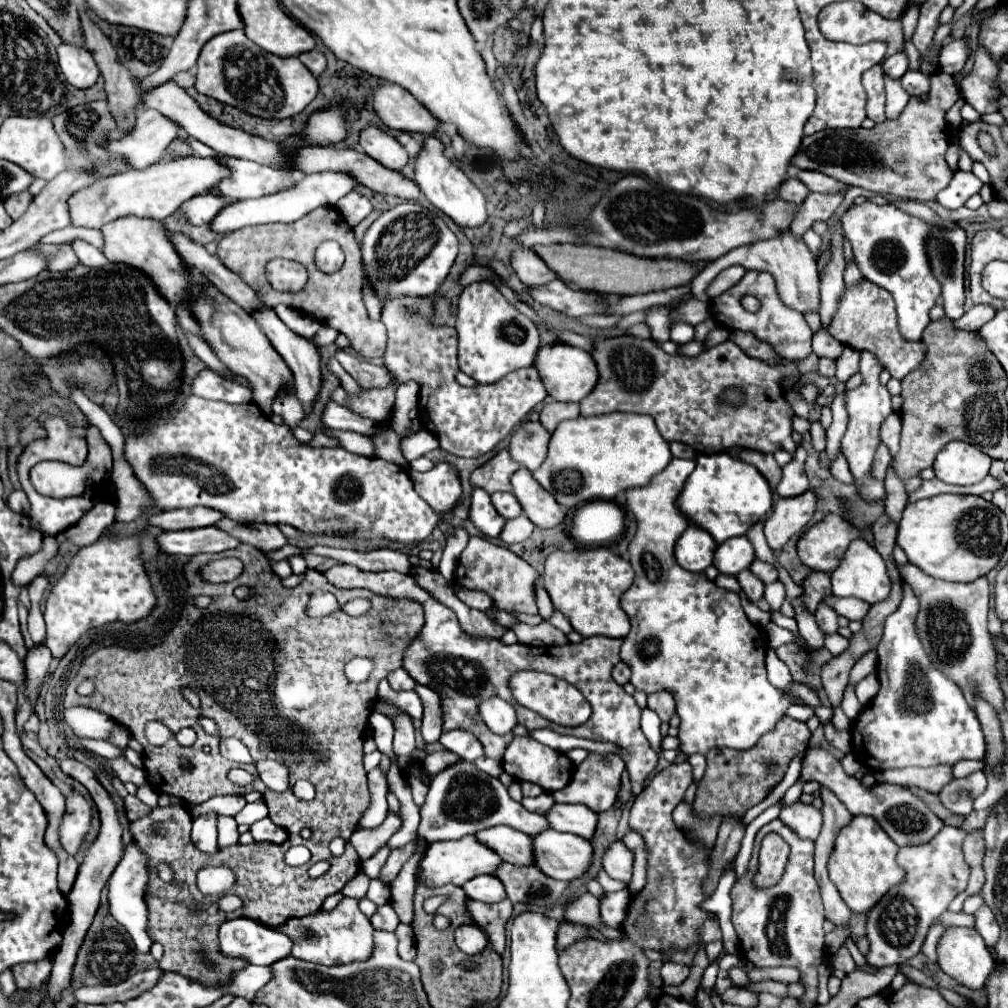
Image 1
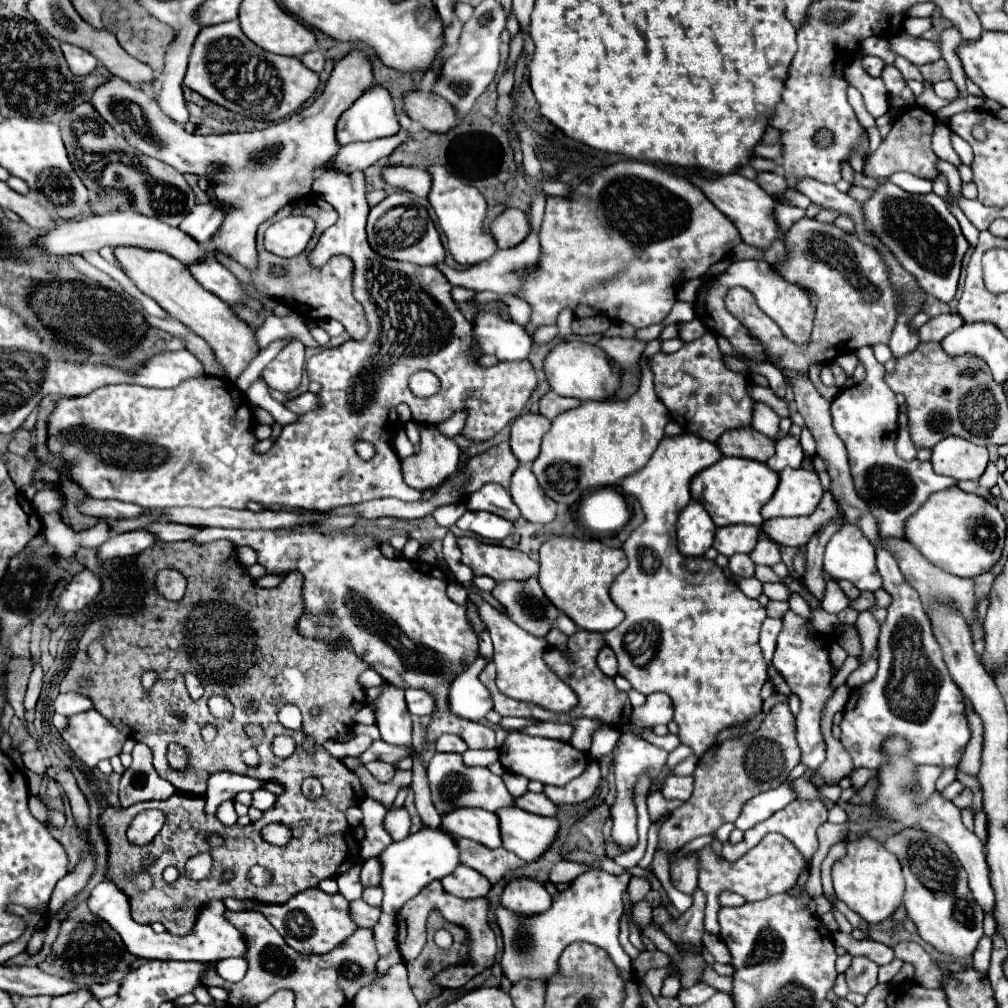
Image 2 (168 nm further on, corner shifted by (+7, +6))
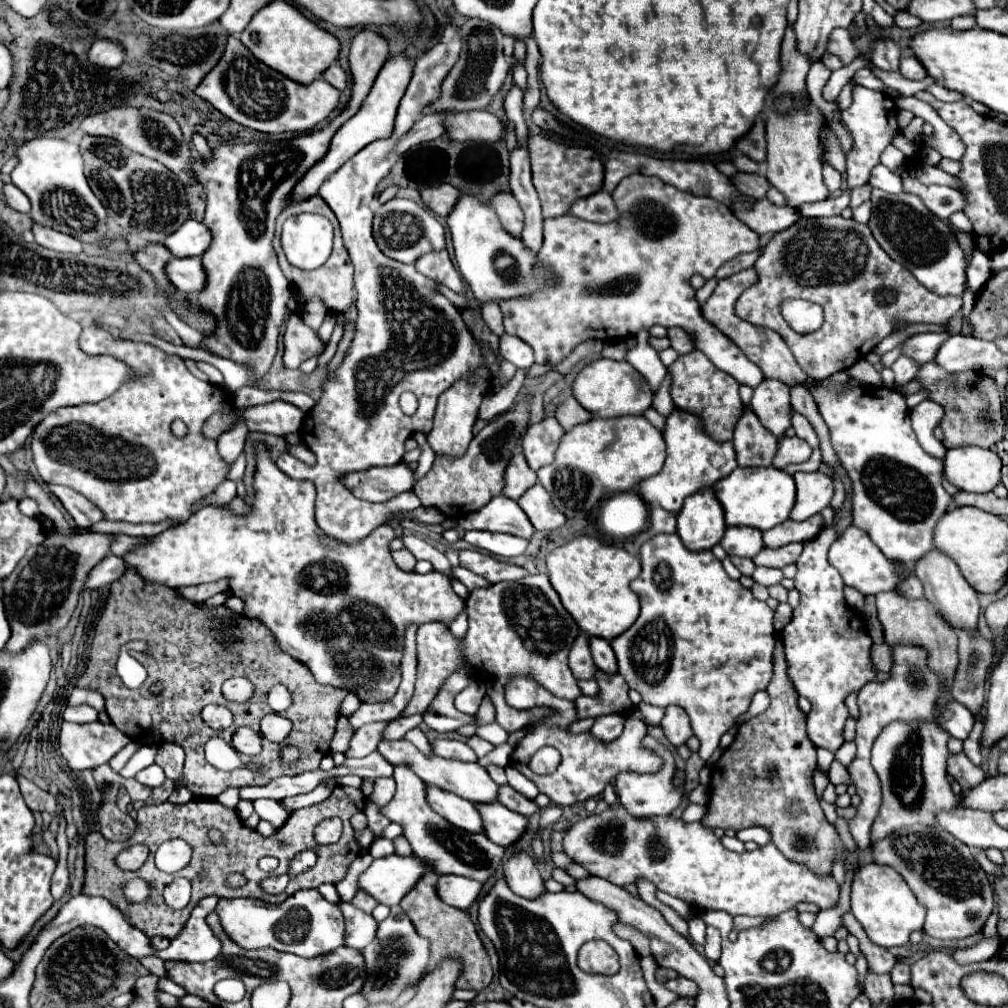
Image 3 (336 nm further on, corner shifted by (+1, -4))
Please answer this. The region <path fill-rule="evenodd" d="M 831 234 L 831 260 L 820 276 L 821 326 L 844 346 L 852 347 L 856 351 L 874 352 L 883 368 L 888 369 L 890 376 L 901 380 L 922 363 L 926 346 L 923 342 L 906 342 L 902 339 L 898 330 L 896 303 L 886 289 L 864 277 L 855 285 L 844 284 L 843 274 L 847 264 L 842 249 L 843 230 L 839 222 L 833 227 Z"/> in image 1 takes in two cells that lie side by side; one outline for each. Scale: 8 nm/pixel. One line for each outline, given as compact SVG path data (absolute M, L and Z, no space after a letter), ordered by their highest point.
M838 222L831 233L829 240L832 256L829 264L820 276L820 305L819 316L821 326L825 330L828 329L828 324L832 321L836 309L838 309L838 302L844 291L843 274L846 267L844 259L844 251L842 249L843 230Z
M862 277L855 285L844 286L838 309L828 324L827 331L844 346L852 347L856 351L874 352L883 368L888 369L890 376L901 380L922 363L926 346L923 342L906 342L902 339L895 305L891 293Z

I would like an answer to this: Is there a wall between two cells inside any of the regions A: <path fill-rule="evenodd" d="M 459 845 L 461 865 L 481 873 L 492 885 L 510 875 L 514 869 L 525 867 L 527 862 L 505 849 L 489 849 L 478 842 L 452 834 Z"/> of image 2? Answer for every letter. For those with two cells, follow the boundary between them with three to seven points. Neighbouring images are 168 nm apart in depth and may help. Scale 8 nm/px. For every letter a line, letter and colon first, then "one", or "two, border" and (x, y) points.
A: one

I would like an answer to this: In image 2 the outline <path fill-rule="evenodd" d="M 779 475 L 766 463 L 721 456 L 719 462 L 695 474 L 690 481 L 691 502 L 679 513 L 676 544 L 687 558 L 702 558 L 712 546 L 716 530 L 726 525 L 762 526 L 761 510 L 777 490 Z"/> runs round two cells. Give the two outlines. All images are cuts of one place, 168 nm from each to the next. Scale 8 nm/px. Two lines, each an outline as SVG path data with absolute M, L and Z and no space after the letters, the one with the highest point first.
M721 456L719 462L702 469L691 478L690 494L692 500L703 504L718 528L741 524L762 526L761 510L775 494L778 483L779 475L771 471L766 463L742 457Z
M691 500L677 520L676 544L679 553L687 558L702 558L712 546L717 529L703 504Z

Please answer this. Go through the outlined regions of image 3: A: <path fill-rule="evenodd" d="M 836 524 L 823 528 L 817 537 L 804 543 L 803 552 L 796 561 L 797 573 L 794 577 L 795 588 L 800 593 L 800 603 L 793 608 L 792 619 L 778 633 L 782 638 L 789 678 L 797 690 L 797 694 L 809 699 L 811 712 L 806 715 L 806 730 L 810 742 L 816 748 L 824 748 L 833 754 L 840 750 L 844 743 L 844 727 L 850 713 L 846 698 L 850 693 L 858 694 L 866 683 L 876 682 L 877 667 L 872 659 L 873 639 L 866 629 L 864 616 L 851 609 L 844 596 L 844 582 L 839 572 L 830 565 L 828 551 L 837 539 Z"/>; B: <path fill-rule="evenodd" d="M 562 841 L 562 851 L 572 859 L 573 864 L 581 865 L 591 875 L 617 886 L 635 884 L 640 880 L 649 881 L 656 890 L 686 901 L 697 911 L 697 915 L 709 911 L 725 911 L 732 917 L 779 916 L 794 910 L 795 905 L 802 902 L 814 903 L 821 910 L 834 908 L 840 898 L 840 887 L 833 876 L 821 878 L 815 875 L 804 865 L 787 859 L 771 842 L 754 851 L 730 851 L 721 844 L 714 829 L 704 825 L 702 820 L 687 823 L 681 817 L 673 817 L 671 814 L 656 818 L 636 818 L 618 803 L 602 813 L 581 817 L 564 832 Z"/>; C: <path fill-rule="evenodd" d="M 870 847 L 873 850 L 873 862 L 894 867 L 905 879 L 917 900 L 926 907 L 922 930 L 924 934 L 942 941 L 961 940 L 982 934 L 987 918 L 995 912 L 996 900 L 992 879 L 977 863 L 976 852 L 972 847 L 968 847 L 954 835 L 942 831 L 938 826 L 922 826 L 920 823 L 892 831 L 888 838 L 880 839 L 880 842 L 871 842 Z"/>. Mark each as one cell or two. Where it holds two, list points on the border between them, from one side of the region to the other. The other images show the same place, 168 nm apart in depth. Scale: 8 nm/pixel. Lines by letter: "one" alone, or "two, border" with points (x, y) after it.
A: one
B: one
C: one

